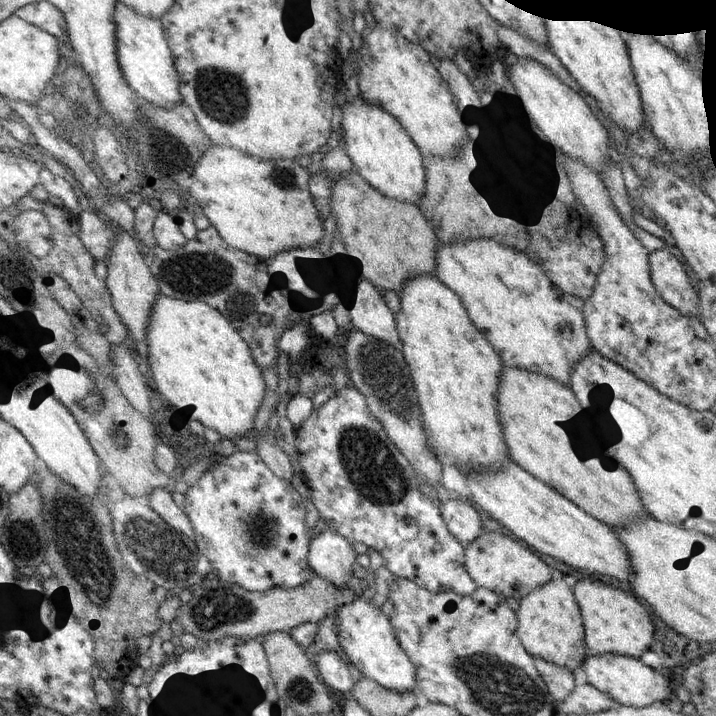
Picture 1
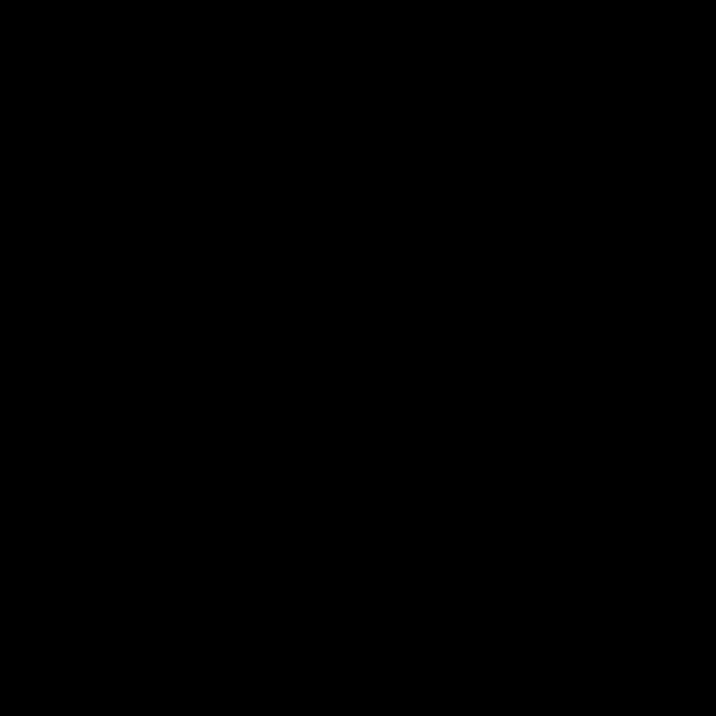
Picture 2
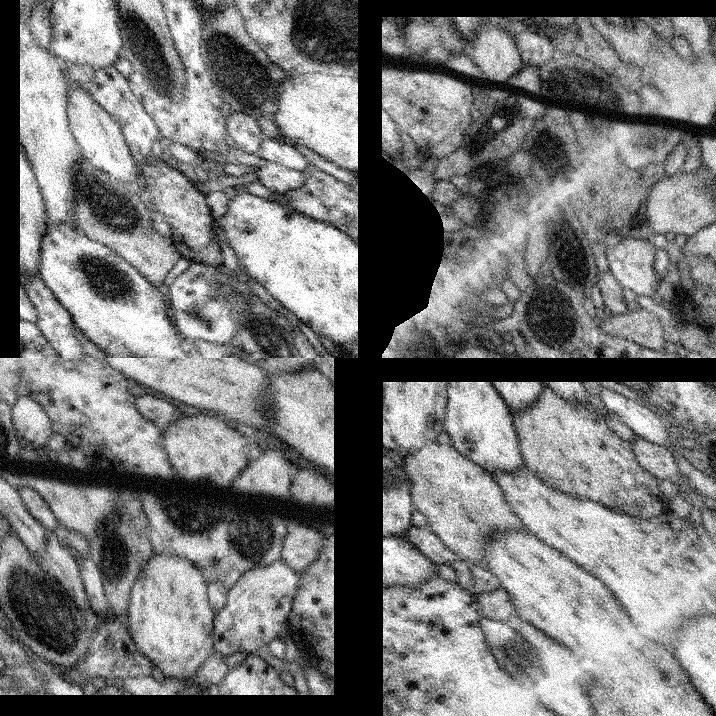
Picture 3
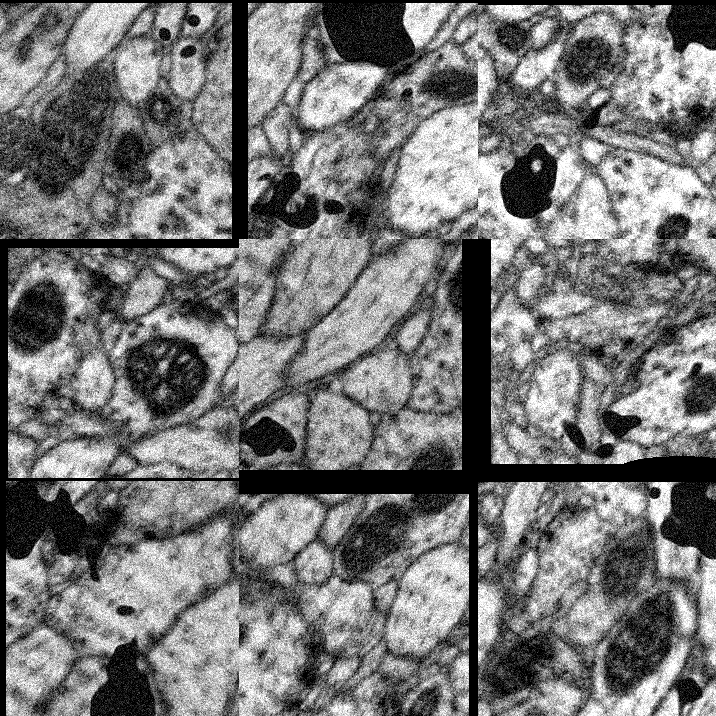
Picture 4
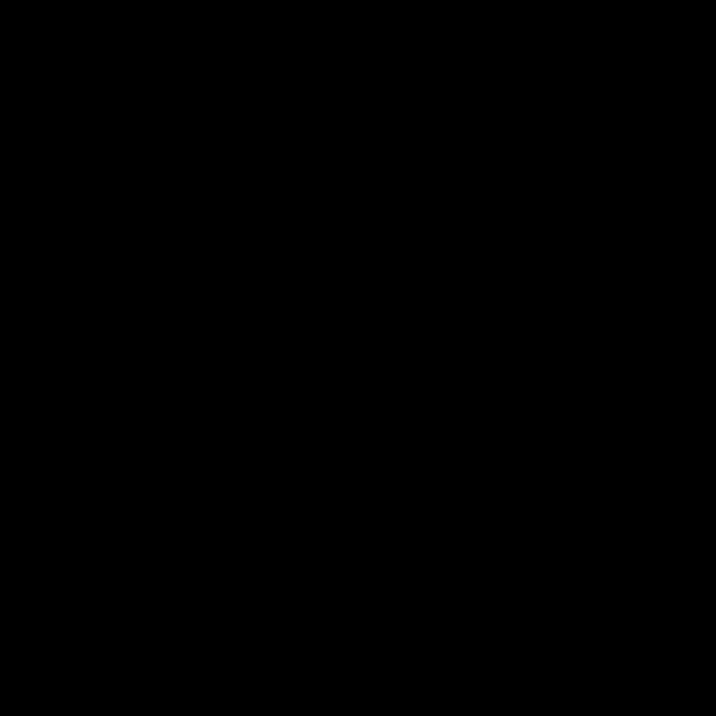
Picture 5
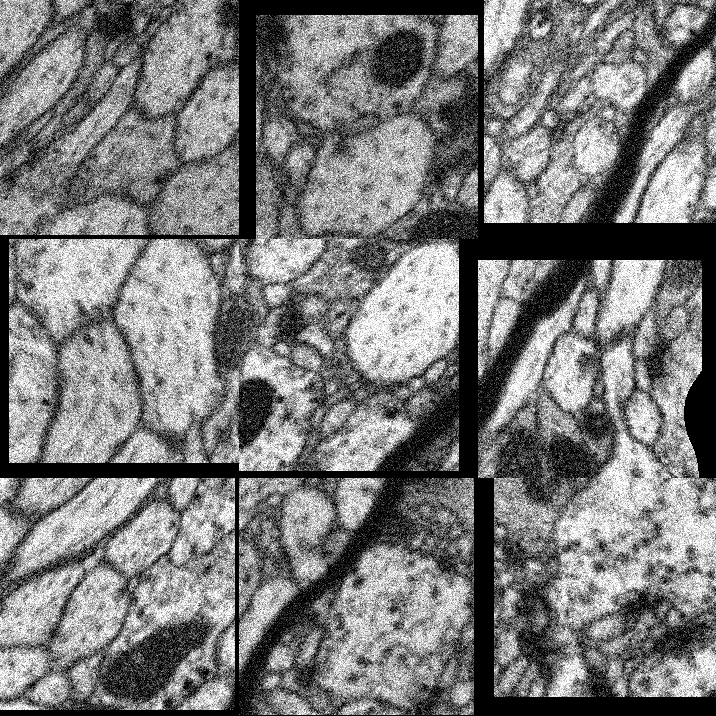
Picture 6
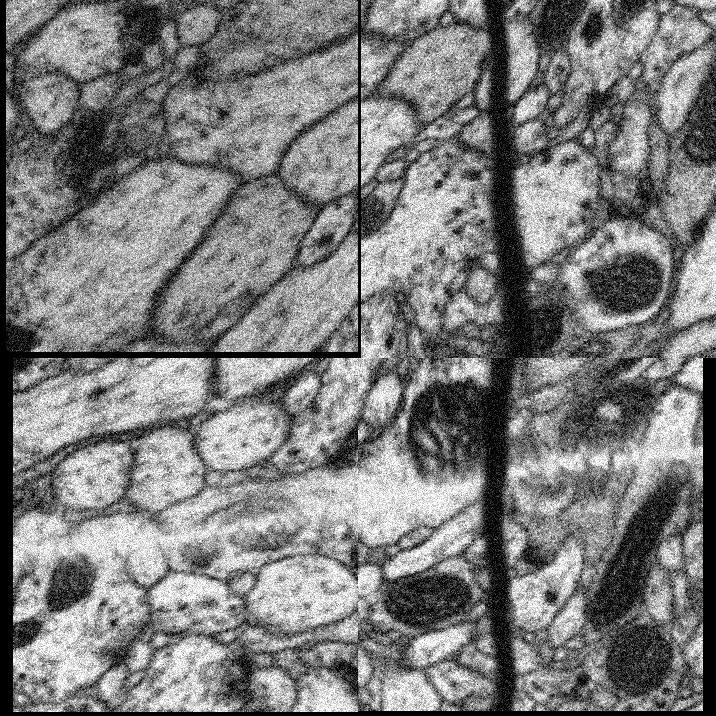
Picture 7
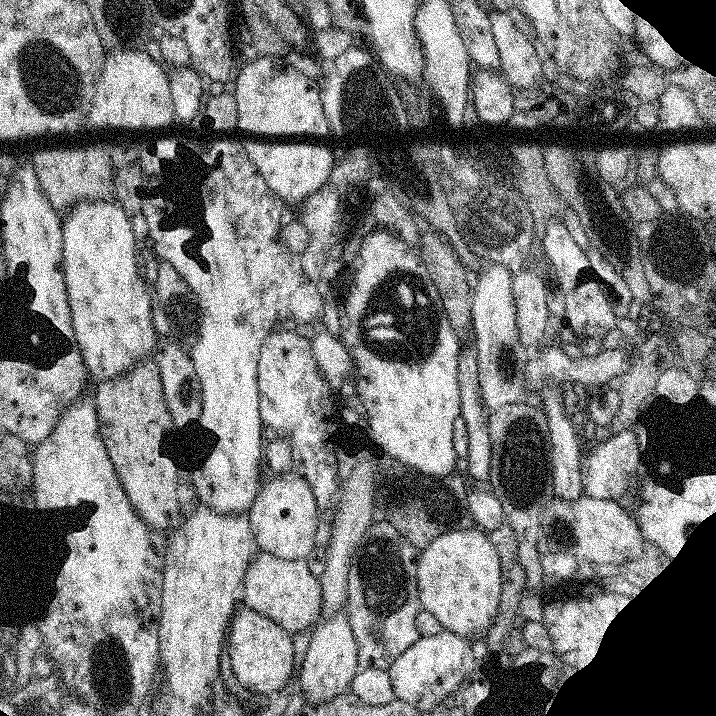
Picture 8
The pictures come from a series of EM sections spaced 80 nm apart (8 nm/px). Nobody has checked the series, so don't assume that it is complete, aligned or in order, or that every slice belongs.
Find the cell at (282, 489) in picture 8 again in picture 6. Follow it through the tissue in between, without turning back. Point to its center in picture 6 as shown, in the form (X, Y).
(154, 532)

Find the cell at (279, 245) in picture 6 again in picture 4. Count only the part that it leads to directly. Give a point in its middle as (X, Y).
(337, 93)

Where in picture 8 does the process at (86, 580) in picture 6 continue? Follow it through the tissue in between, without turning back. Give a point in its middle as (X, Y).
(289, 594)

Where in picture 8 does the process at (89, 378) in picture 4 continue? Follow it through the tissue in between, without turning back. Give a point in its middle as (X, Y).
(334, 358)

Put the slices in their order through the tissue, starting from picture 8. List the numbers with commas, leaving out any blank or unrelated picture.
8, 7, 3, 4, 1, 6

